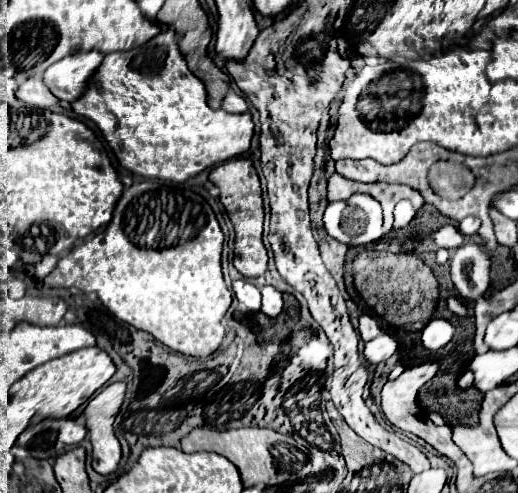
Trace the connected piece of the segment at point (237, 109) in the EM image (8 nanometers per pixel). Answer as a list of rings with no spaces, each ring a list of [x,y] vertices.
[[[233,90],[227,94],[227,98],[223,100],[223,108],[227,110],[227,112],[231,112],[231,114],[243,114],[243,112],[247,112],[247,102],[245,102],[245,98],[243,96],[239,96],[239,94],[235,94]]]

